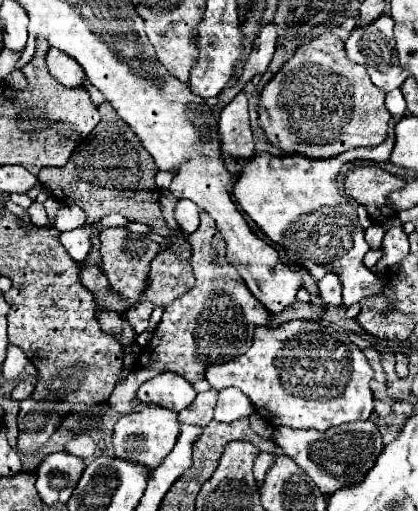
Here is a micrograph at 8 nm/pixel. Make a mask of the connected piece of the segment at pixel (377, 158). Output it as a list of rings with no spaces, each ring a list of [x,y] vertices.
[[[391,119],[387,143],[377,147],[357,147],[337,155],[333,159],[313,161],[303,155],[257,155],[249,165],[245,165],[239,181],[233,187],[233,195],[241,209],[261,227],[261,231],[281,245],[289,259],[303,265],[319,281],[329,269],[341,273],[343,279],[343,303],[349,307],[361,303],[361,299],[379,295],[385,291],[388,277],[377,277],[370,269],[363,267],[363,255],[369,245],[363,239],[363,227],[359,225],[357,211],[347,197],[341,197],[337,187],[339,171],[345,163],[367,159],[375,163],[385,163],[393,151],[393,127],[399,119]]]

